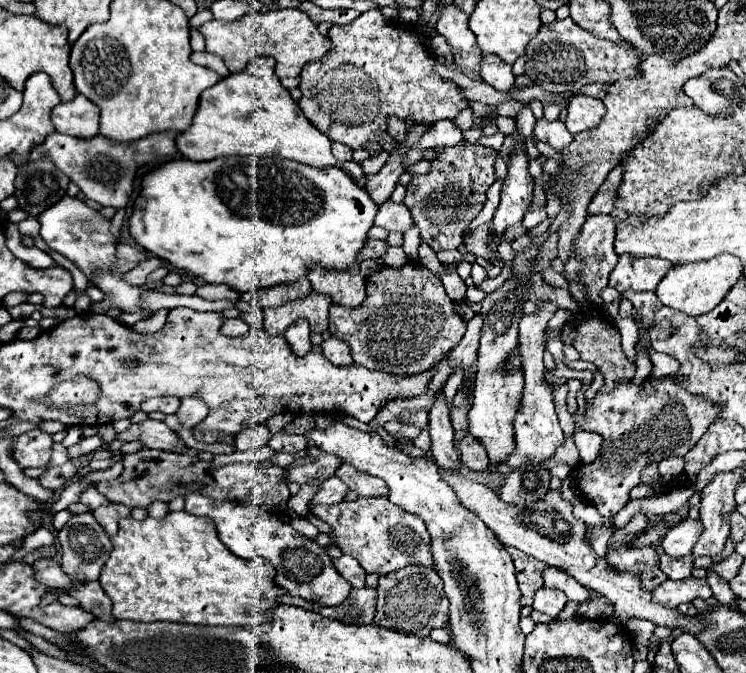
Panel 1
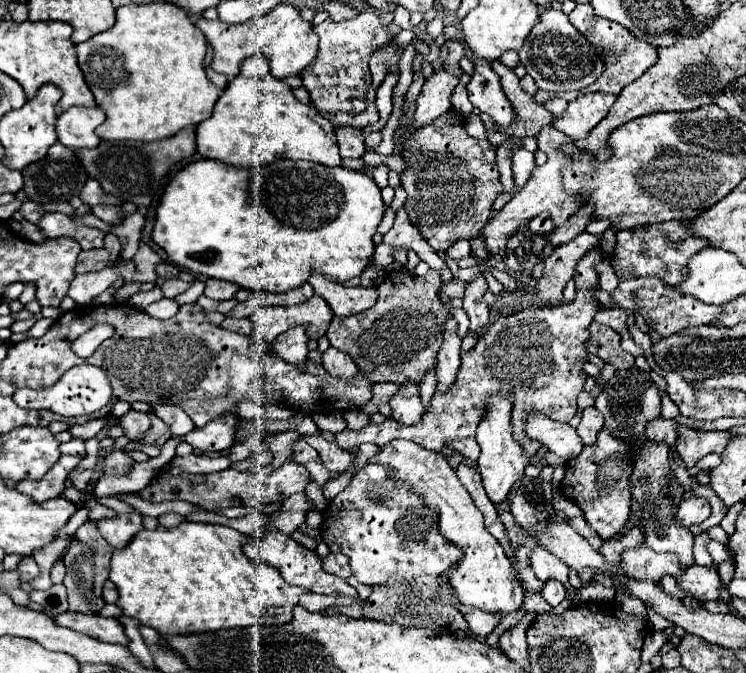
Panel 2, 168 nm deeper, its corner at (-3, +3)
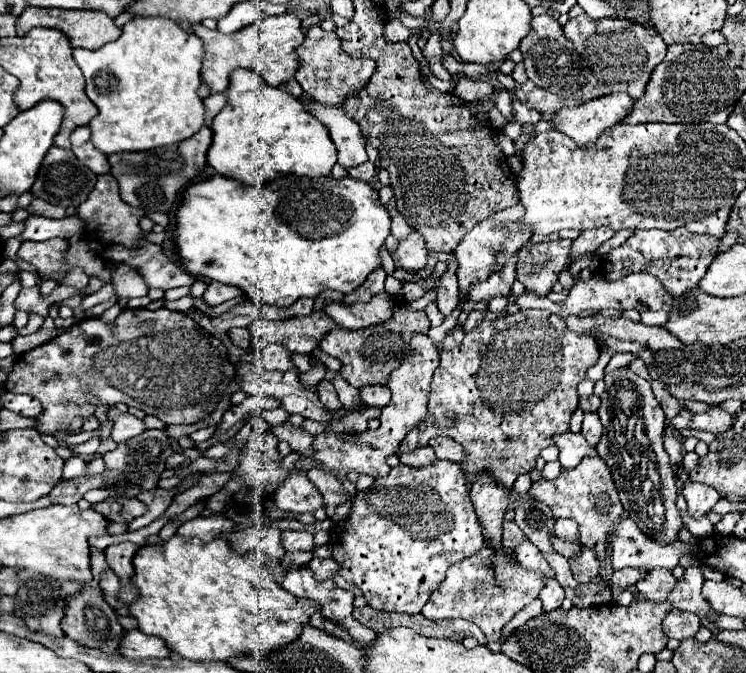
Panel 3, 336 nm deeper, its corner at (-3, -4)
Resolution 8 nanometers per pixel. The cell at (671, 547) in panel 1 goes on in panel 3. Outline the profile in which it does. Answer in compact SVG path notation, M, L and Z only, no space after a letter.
M693 481L685 483L683 497L687 499L687 517L691 519L699 519L707 515L713 509L713 505L721 499L721 495L713 487L707 487L703 483L693 483Z

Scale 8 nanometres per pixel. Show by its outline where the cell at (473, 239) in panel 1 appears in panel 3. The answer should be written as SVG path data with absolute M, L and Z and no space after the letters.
M558 239L539 245L529 243L525 259L521 259L521 253L517 253L517 277L525 289L537 295L547 295L551 285L557 281L557 275L571 263L571 246L572 240Z

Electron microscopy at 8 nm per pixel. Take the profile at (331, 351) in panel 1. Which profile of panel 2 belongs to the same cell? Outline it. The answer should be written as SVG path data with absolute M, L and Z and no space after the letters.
M327 348L323 352L323 368L335 376L335 378L341 378L341 380L353 380L355 374L359 372L355 368L355 362L351 360L351 356L347 356L345 352L337 350L337 348Z

